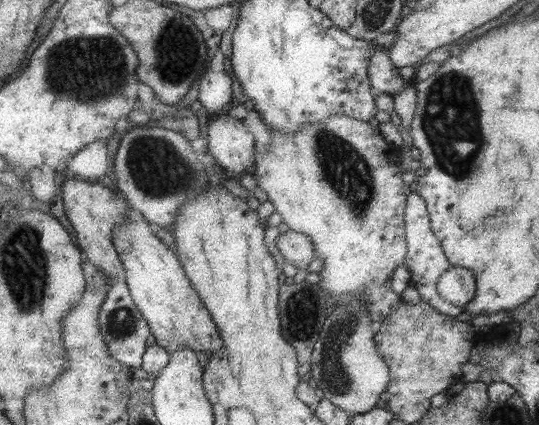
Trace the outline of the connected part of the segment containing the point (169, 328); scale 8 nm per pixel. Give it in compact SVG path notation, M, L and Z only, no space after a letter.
M141 219L141 221L129 220L127 224L119 224L113 230L113 243L124 267L126 284L132 300L143 318L147 320L150 332L155 336L156 343L165 348L169 355L179 350L179 348L185 348L185 346L191 348L195 353L196 351L210 351L211 356L221 352L223 342L220 331L217 329L209 310L203 305L199 294L191 286L179 257L163 243L162 239L157 238L154 231L155 228L145 219Z

